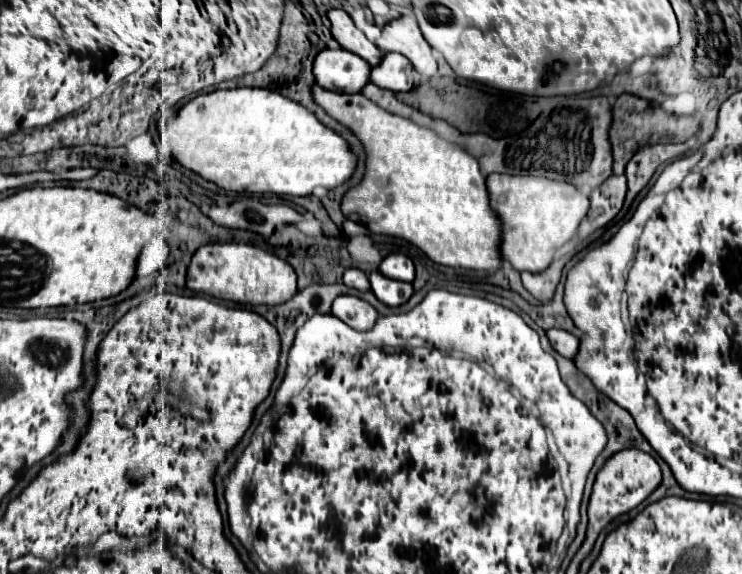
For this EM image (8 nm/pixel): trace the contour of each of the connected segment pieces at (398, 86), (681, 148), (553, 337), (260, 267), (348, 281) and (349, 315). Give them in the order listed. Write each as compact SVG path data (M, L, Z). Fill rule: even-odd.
M385 53L383 63L371 69L371 81L389 91L411 91L421 83L421 75L415 71L409 59L399 53Z
M657 143L657 145L641 147L625 167L625 175L627 175L627 183L629 183L625 207L631 205L635 195L649 183L649 179L653 177L653 173L657 171L657 167L661 163L675 159L675 157L681 157L687 151L689 151L689 145L685 145L685 143L681 143L681 145Z
M549 329L547 331L547 337L553 345L553 349L569 359L573 359L579 351L579 339L575 335L571 335L569 331L563 331L563 329Z
M207 243L199 247L187 271L187 287L217 299L249 305L285 303L297 291L297 275L277 255L247 243Z
M347 269L345 275L343 275L343 283L347 287L353 287L357 291L369 291L369 279L363 271L359 269Z
M339 295L331 305L331 315L339 317L343 323L359 331L369 331L379 317L375 307L355 295Z

